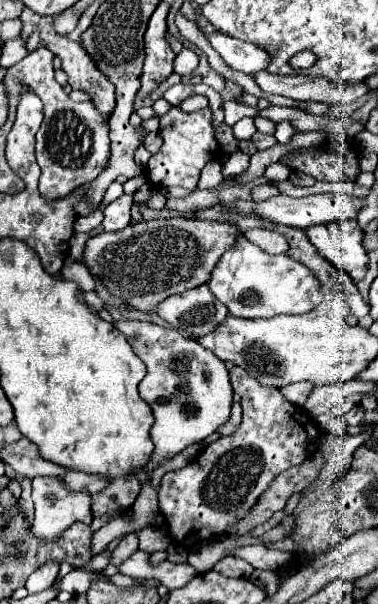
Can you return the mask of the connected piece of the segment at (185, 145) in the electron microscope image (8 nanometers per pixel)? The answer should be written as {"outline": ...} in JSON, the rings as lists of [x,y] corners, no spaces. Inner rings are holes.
{"outline":[[[172,107],[166,115],[160,117],[160,131],[158,133],[164,139],[164,145],[160,147],[158,153],[154,153],[150,157],[150,167],[146,165],[148,181],[156,189],[182,187],[182,189],[192,191],[194,183],[198,181],[200,169],[218,151],[218,143],[214,139],[214,129],[212,129],[212,111],[210,111],[210,107],[194,111],[194,113],[184,113],[178,107]]]}

